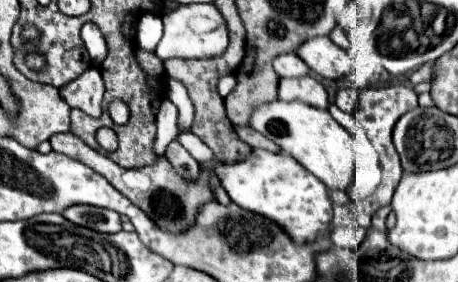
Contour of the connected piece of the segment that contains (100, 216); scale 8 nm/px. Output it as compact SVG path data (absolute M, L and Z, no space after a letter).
M76 204L76 206L70 206L70 210L64 210L62 216L76 226L84 226L84 228L104 232L104 234L114 234L122 230L120 214L114 210L98 208L98 206Z

